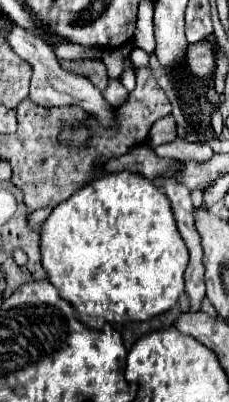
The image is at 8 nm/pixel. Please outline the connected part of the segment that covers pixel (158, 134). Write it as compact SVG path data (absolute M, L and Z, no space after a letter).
M165 116L163 120L159 120L155 126L153 126L153 130L149 132L149 146L151 148L155 148L155 146L159 146L159 144L165 144L165 142L171 142L171 140L175 140L175 120L173 120L173 116Z

